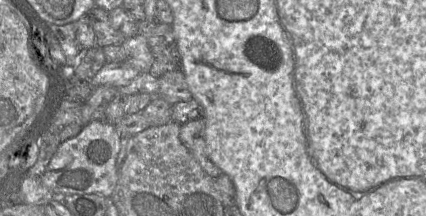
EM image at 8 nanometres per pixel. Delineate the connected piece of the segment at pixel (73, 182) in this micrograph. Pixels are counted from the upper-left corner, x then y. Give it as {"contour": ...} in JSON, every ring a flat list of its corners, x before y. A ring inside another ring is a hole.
{"contour":[[92,120,79,134,60,143,40,179,55,195,97,193,111,198,119,176,117,155,118,137,114,125]]}

